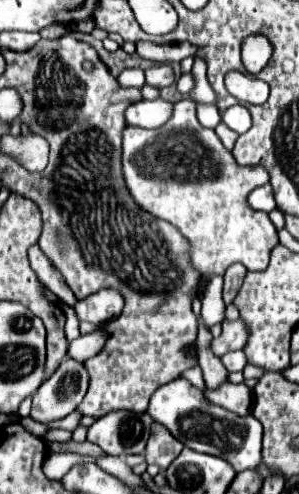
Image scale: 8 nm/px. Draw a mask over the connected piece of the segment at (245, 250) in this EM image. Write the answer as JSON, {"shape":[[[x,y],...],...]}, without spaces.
{"shape":[[[193,100],[177,102],[173,118],[163,128],[145,130],[137,126],[127,126],[127,130],[123,132],[123,176],[131,196],[143,210],[171,222],[191,242],[191,262],[202,275],[223,276],[225,270],[235,262],[241,262],[247,270],[267,268],[269,254],[279,244],[277,230],[271,224],[267,212],[253,210],[247,204],[247,196],[257,186],[267,184],[269,174],[263,166],[239,166],[233,154],[221,144],[215,130],[199,124]]]}

